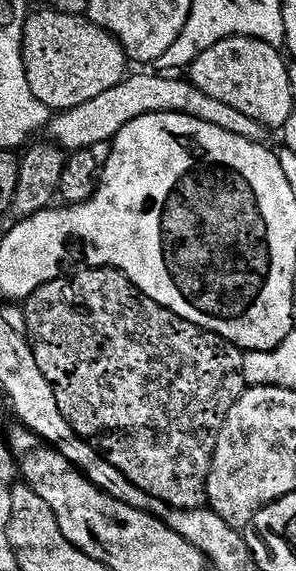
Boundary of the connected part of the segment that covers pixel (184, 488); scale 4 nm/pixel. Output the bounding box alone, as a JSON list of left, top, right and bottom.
[23,268,248,510]

